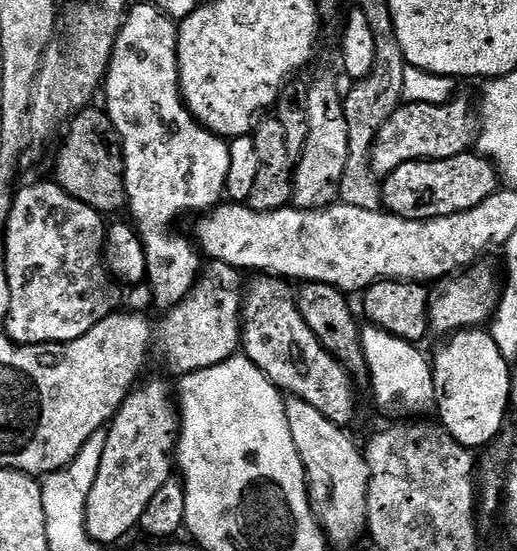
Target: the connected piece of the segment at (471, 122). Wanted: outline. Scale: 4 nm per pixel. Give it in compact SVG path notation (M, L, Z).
M462 97L441 105L421 105L404 102L385 121L371 150L371 168L376 177L385 177L406 163L418 159L448 159L466 155L477 139L477 115Z

